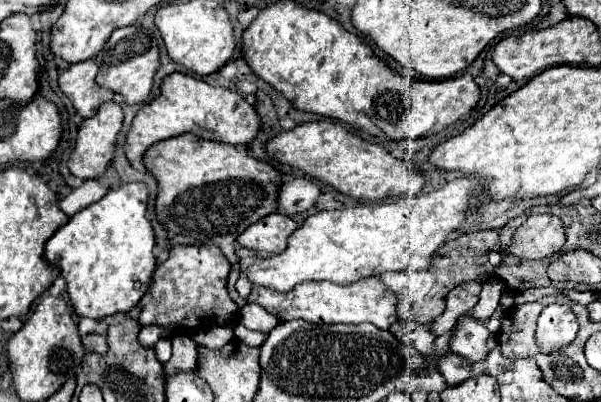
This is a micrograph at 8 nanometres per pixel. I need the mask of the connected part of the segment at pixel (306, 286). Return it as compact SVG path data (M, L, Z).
M364 277L350 285L334 285L330 281L310 281L296 285L294 291L278 293L266 287L254 285L246 303L256 303L264 307L268 313L276 315L280 321L292 321L292 319L304 319L314 325L332 325L332 323L372 323L378 329L388 329L396 319L396 295L392 291L386 291L382 287L382 281L378 277Z

